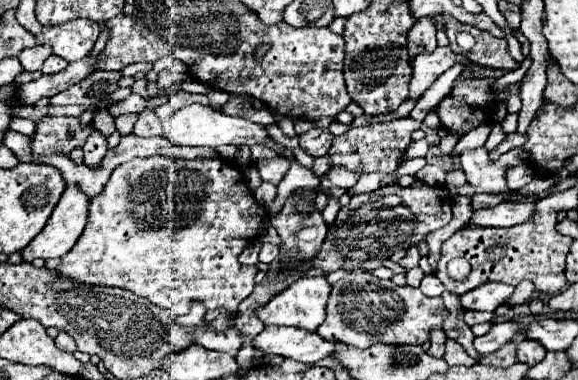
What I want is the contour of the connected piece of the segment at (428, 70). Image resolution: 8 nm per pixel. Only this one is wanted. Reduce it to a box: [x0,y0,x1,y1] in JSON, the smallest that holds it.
[410,45,468,99]

